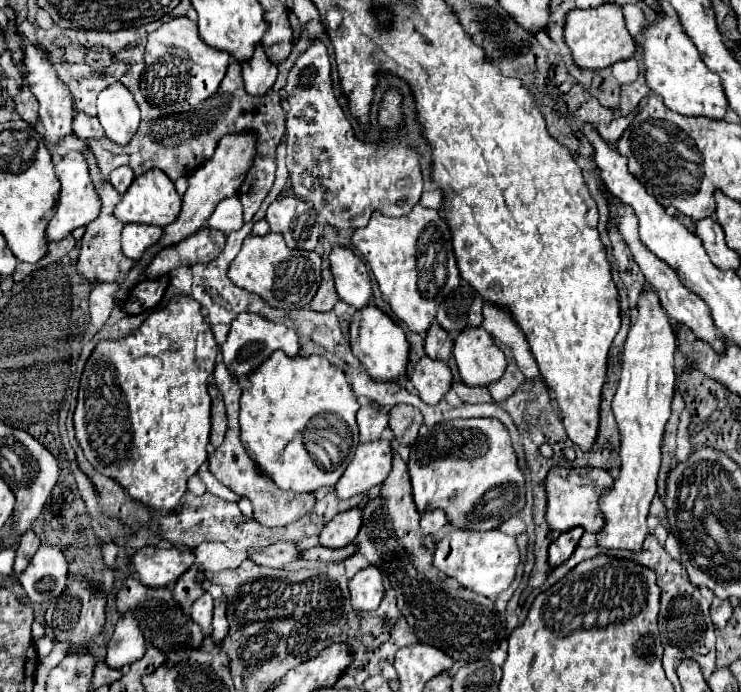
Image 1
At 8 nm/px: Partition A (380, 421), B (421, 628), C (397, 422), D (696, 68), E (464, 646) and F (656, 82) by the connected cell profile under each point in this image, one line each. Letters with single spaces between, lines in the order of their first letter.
A
B E
C
D F

